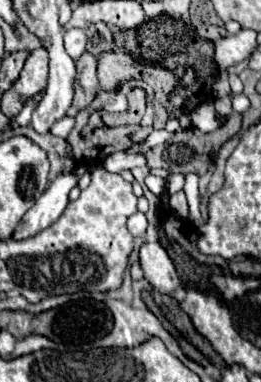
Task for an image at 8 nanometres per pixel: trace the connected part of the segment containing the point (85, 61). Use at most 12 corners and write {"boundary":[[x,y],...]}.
{"boundary":[[83,53],[75,61],[73,117],[87,107],[99,91],[95,57]]}

